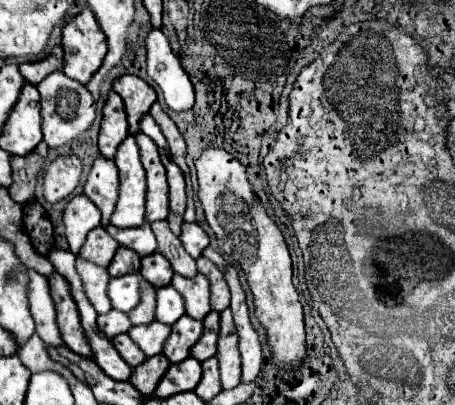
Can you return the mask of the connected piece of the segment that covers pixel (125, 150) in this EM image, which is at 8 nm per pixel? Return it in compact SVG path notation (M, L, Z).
M127 136L115 156L119 168L119 200L111 224L119 228L139 228L145 224L145 196L147 180L139 158L139 146L133 136Z

